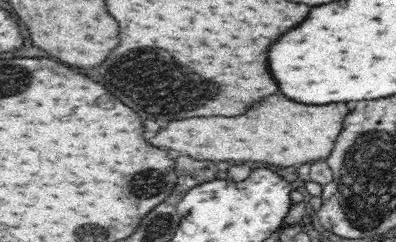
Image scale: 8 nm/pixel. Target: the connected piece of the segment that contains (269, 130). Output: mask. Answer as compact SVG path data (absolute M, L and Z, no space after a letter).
M271 95L239 117L193 117L171 121L155 137L149 139L155 147L167 147L181 151L199 161L255 161L277 167L297 167L303 163L315 163L329 157L339 133L343 131L343 119L351 113L345 103L331 103L323 107L307 107L303 103L291 103L287 97Z

